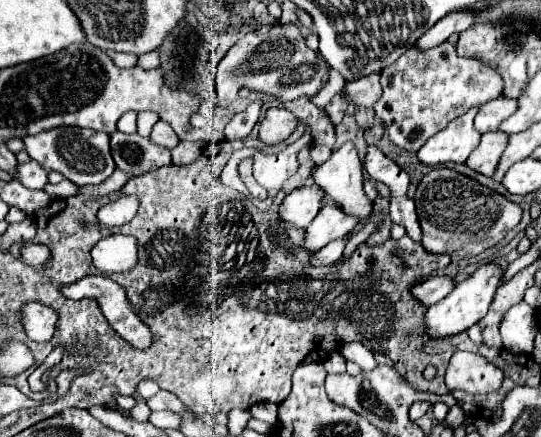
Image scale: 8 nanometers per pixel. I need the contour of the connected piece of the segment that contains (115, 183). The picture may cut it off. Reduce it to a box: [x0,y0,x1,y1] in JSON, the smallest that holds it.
[78,169,132,197]

